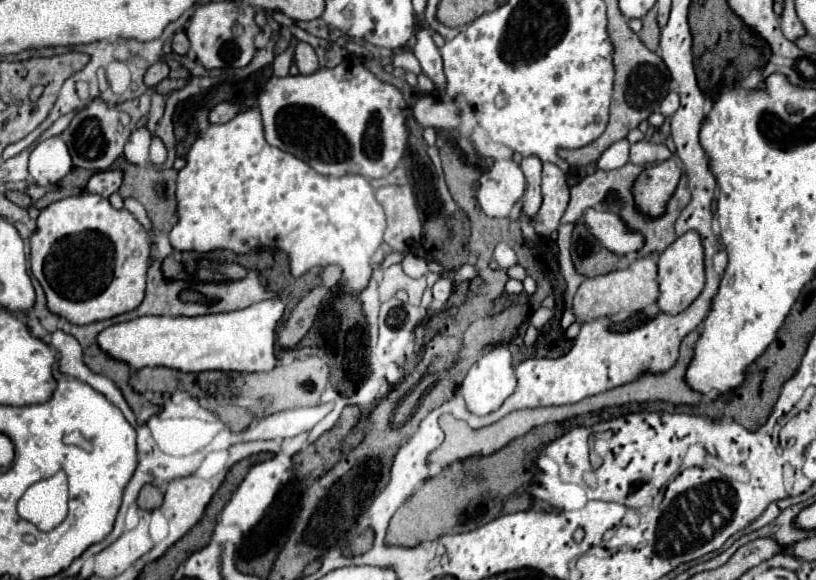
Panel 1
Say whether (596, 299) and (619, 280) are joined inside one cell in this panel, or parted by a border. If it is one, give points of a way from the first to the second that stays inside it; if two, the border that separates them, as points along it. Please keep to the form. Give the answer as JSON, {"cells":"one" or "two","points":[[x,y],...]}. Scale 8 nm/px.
{"cells":"one","points":[[613,297]]}

